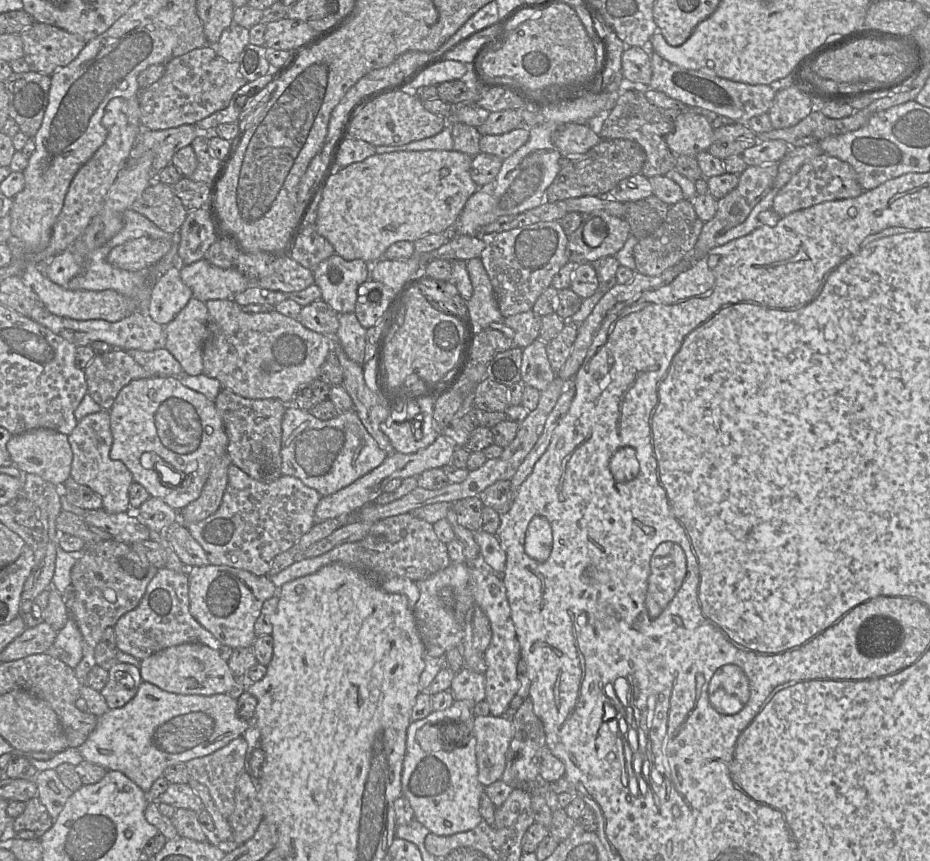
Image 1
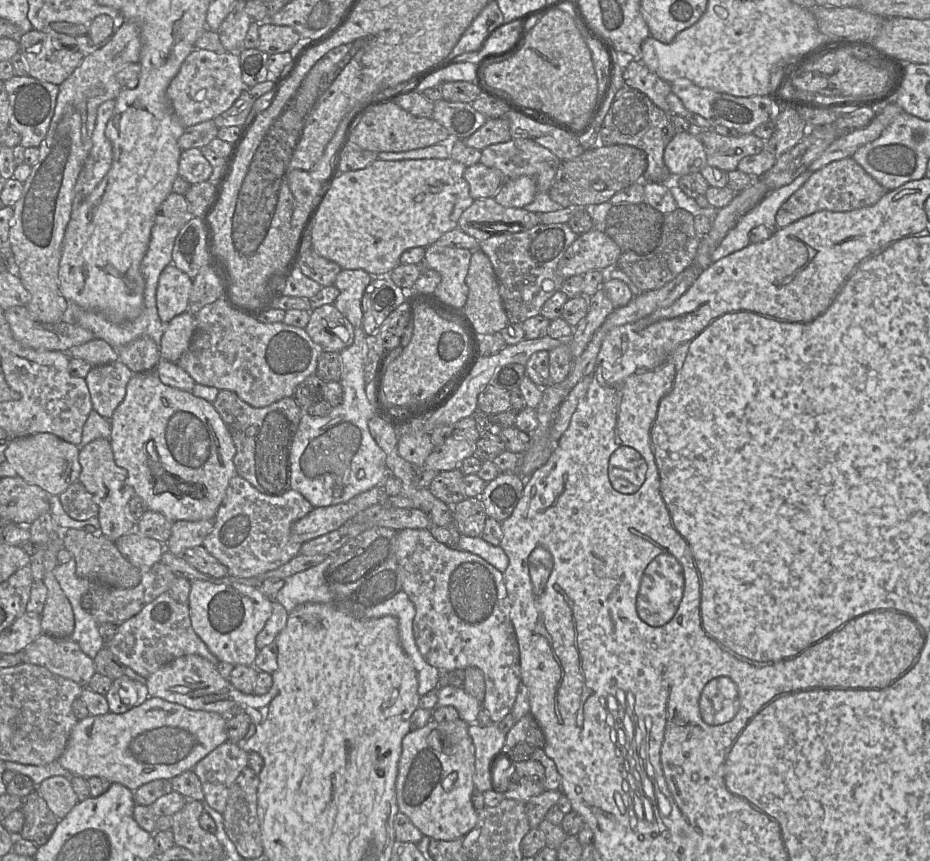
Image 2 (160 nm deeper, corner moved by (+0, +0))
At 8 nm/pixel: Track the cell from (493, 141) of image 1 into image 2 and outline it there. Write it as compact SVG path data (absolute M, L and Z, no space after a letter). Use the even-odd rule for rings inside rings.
M512 138L507 142L485 147L481 150L480 162L489 168L499 170L504 182L520 176L530 176L534 178L538 192L549 192L561 160L549 149L530 139Z

